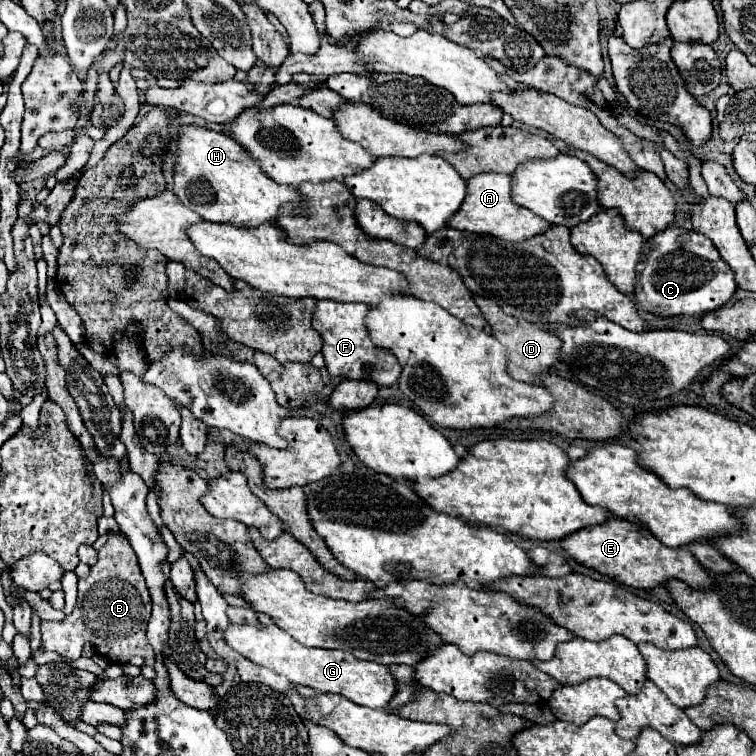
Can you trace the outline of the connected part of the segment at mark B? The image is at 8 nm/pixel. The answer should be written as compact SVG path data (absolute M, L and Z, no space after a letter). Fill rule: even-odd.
M113 533L113 535L109 535L109 541L105 543L105 547L101 547L99 561L91 567L89 577L79 581L79 597L77 597L77 605L75 605L73 613L69 617L65 617L65 621L59 621L59 623L41 621L41 647L45 651L59 653L67 661L73 661L73 659L79 659L83 645L87 641L91 641L99 655L103 655L115 663L123 663L135 655L141 655L145 661L153 661L153 649L145 637L149 617L151 617L151 597L149 597L149 589L145 585L145 579L141 575L135 551L123 533Z

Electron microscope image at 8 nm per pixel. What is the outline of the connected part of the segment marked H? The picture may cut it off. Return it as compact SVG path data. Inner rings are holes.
M185 125L179 129L179 149L175 153L173 191L181 203L211 223L233 223L253 229L259 225L277 225L279 209L295 205L293 215L309 213L309 199L295 187L285 187L267 177L257 159L233 137L209 129Z

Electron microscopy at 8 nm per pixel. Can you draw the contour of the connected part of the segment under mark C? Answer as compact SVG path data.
M667 227L653 243L645 243L645 255L641 255L641 271L637 279L637 307L655 315L699 315L715 311L727 305L735 291L735 273L721 259L717 247L697 231L681 227Z

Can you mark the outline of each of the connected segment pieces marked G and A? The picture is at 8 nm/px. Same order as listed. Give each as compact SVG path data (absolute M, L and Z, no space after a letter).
M231 625L225 631L225 641L229 643L231 649L241 653L249 661L267 667L273 673L283 675L297 685L307 685L321 693L337 693L369 709L385 709L387 703L397 693L397 679L393 677L389 667L373 661L355 659L347 651L305 647L277 625L241 625L241 627Z
M485 173L485 175L477 175L469 179L469 195L465 197L465 203L461 205L461 211L453 215L453 223L449 223L449 227L459 229L459 231L469 231L469 233L495 235L511 243L521 243L539 233L545 233L551 227L551 223L513 201L511 181L513 181L511 175L503 175L503 173Z

